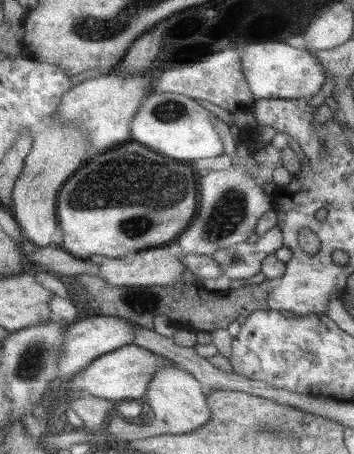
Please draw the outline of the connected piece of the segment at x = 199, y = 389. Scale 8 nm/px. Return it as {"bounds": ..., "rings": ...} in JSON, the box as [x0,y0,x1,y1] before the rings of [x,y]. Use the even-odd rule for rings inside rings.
{"bounds":[145,363,211,436],"rings":[[[174,363],[164,365],[151,376],[145,392],[148,406],[153,410],[153,416],[148,422],[150,428],[146,428],[147,431],[152,430],[152,434],[156,436],[181,435],[202,426],[210,418],[211,413],[206,392],[193,374],[182,370]]]}

